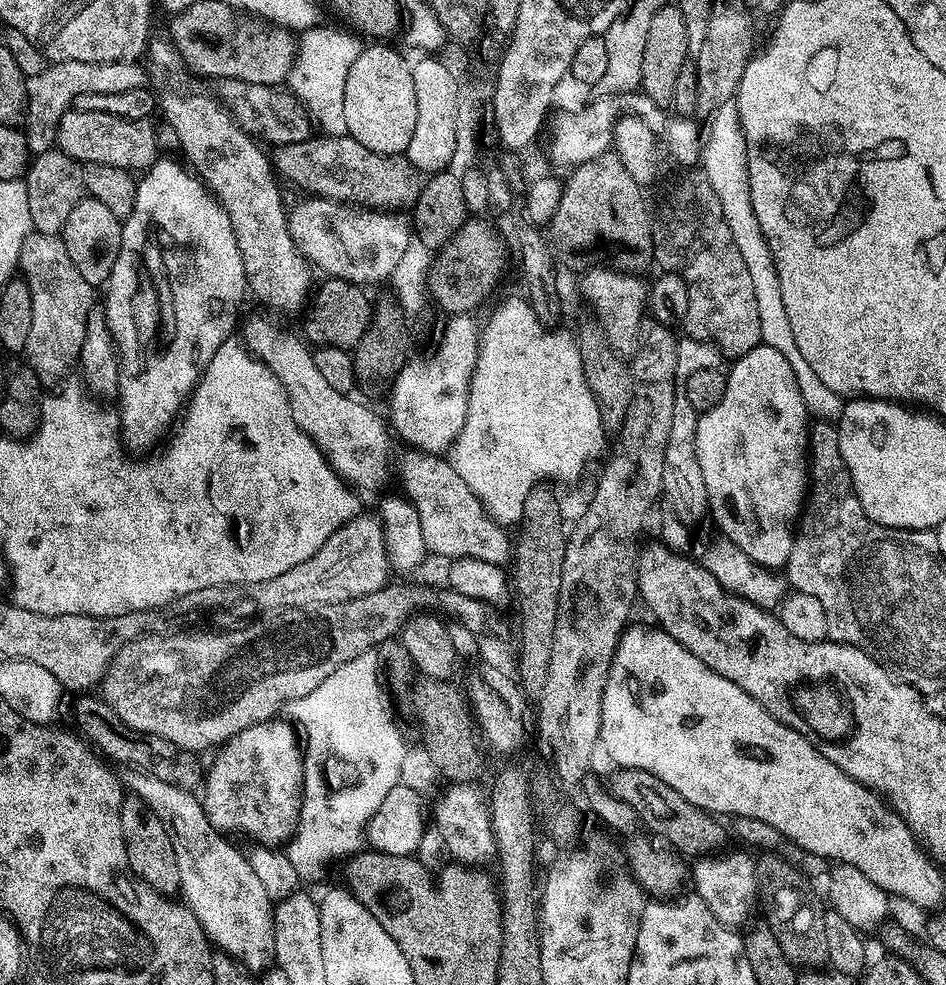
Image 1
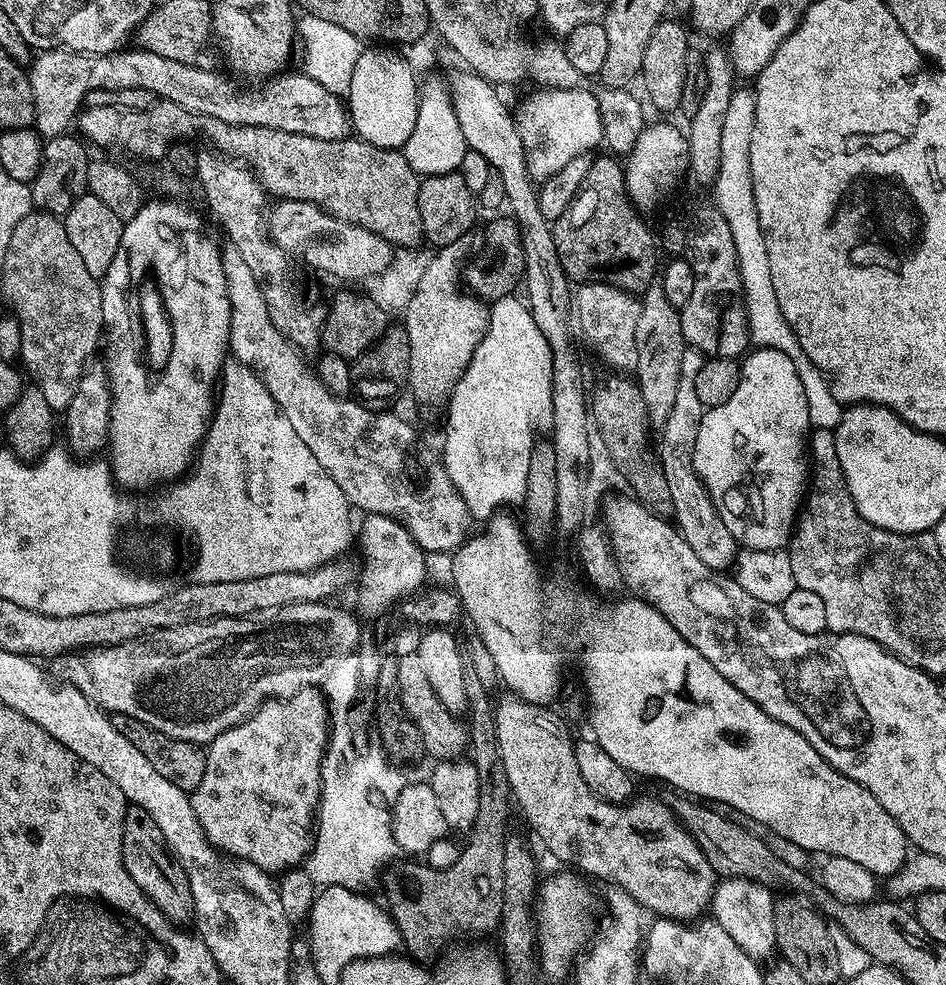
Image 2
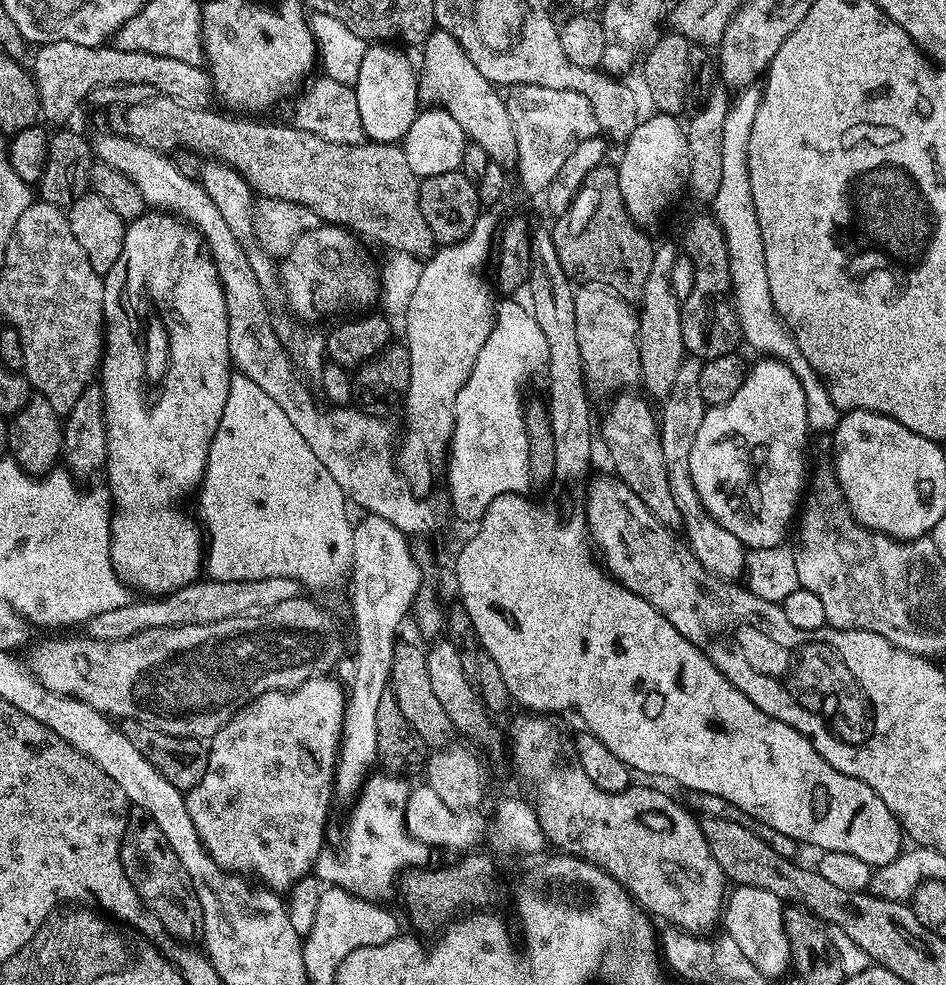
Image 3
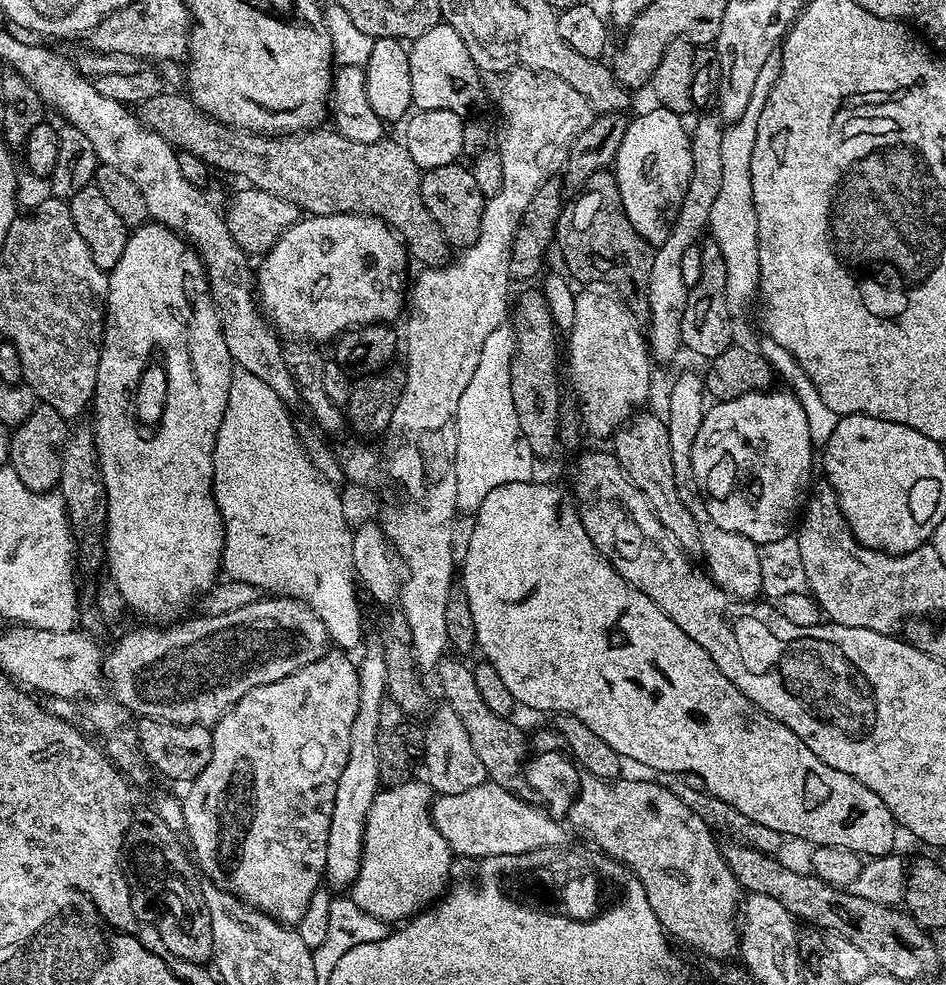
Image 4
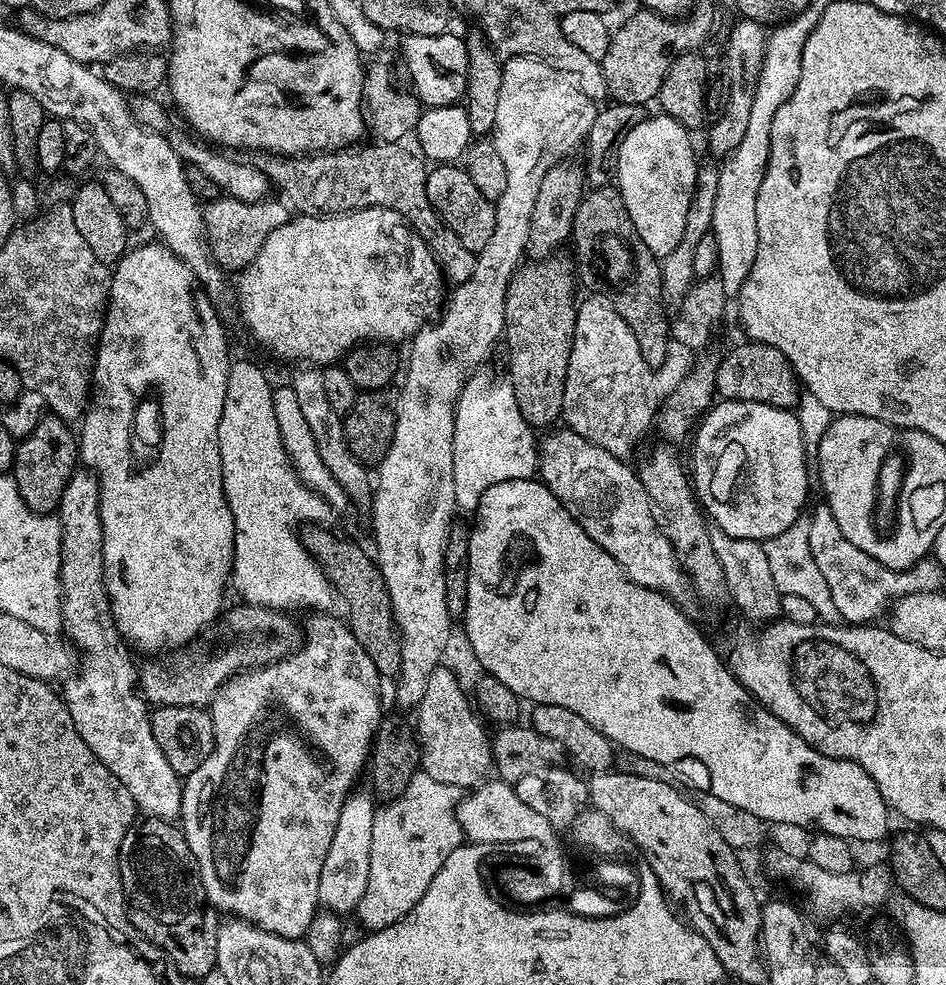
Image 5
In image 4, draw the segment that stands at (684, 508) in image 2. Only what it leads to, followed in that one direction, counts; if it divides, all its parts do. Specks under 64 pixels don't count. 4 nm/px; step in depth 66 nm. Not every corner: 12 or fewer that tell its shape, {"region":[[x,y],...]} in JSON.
{"region":[[684,372],[668,392],[670,466],[698,524],[712,581],[739,600],[764,591],[760,550],[708,516],[695,483],[694,438],[704,377]]}

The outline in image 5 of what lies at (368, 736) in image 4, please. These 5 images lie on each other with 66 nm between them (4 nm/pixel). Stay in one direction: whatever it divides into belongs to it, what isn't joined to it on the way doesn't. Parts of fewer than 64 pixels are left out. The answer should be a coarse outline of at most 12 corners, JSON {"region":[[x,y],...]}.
{"region":[[345,800],[318,874],[320,908],[355,913],[370,882],[377,805]]}

